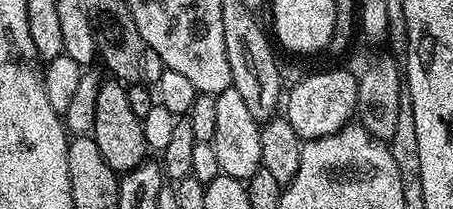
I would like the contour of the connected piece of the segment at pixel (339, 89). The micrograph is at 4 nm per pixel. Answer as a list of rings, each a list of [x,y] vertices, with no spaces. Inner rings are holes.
[[[314,72],[303,75],[284,100],[284,119],[304,142],[328,138],[355,119],[358,110],[358,76],[350,72]]]

